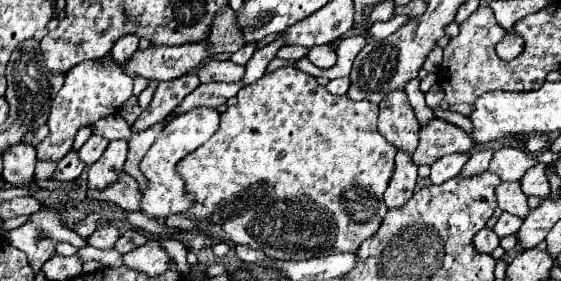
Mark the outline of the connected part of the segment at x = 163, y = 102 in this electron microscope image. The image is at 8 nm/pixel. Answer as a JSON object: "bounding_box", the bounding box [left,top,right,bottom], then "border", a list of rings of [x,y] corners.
{"bounding_box":[132,73,200,133],"border":[[[186,73],[180,79],[158,83],[150,107],[146,111],[142,111],[142,115],[136,119],[136,123],[132,125],[132,133],[140,133],[140,131],[152,127],[154,123],[162,121],[164,117],[168,117],[178,107],[178,103],[190,91],[194,91],[198,85],[200,85],[200,81],[198,81],[196,73]]]}

